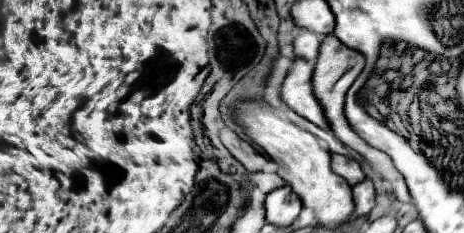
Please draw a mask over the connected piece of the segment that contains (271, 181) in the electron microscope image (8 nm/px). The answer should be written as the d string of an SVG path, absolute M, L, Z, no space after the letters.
M267 171L253 173L253 175L251 175L251 181L253 181L253 185L255 185L261 193L265 193L265 195L271 193L273 189L281 189L281 187L287 185L281 177L277 177L277 173L267 173Z

